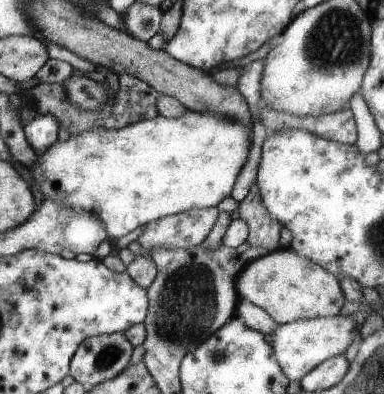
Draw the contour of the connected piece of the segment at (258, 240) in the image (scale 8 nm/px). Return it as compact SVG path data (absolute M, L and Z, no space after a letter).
M254 183L246 196L238 204L239 219L247 225L249 247L261 247L263 253L278 249L278 231L280 224L277 219L264 215L264 206L259 200L259 193Z

